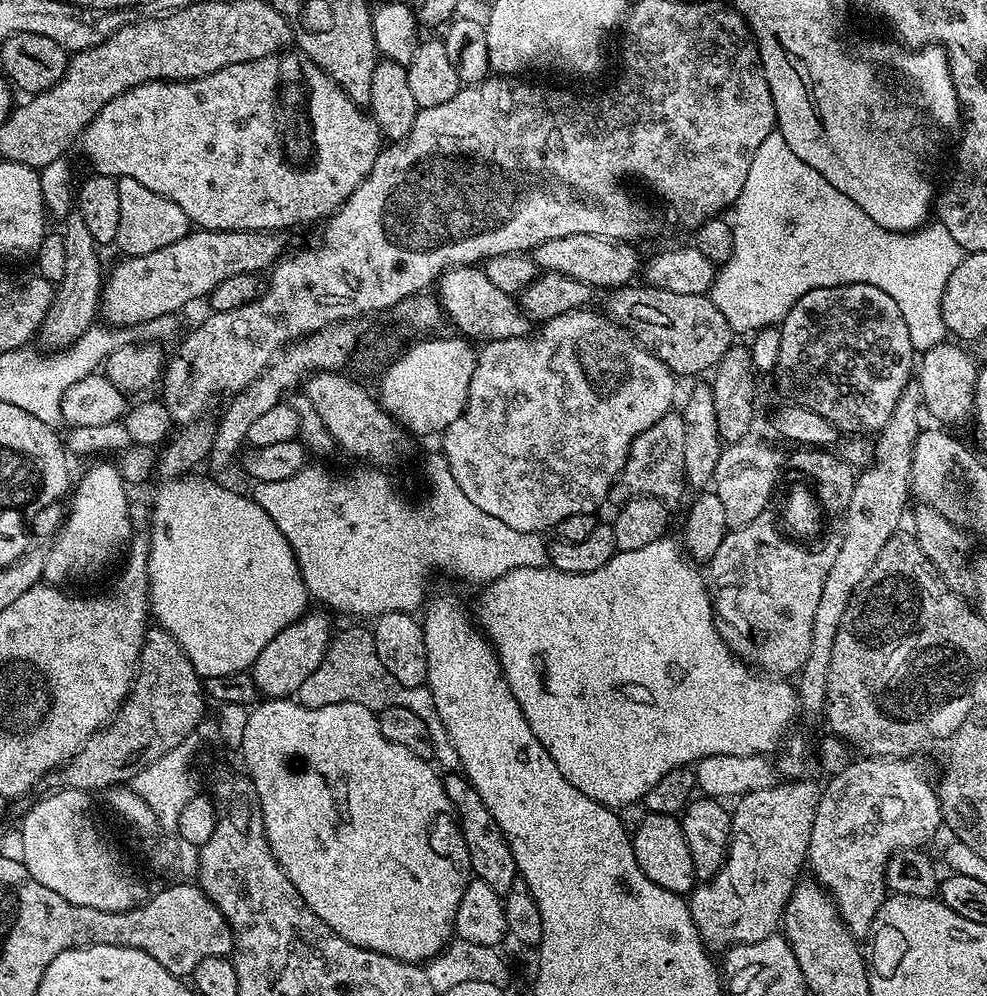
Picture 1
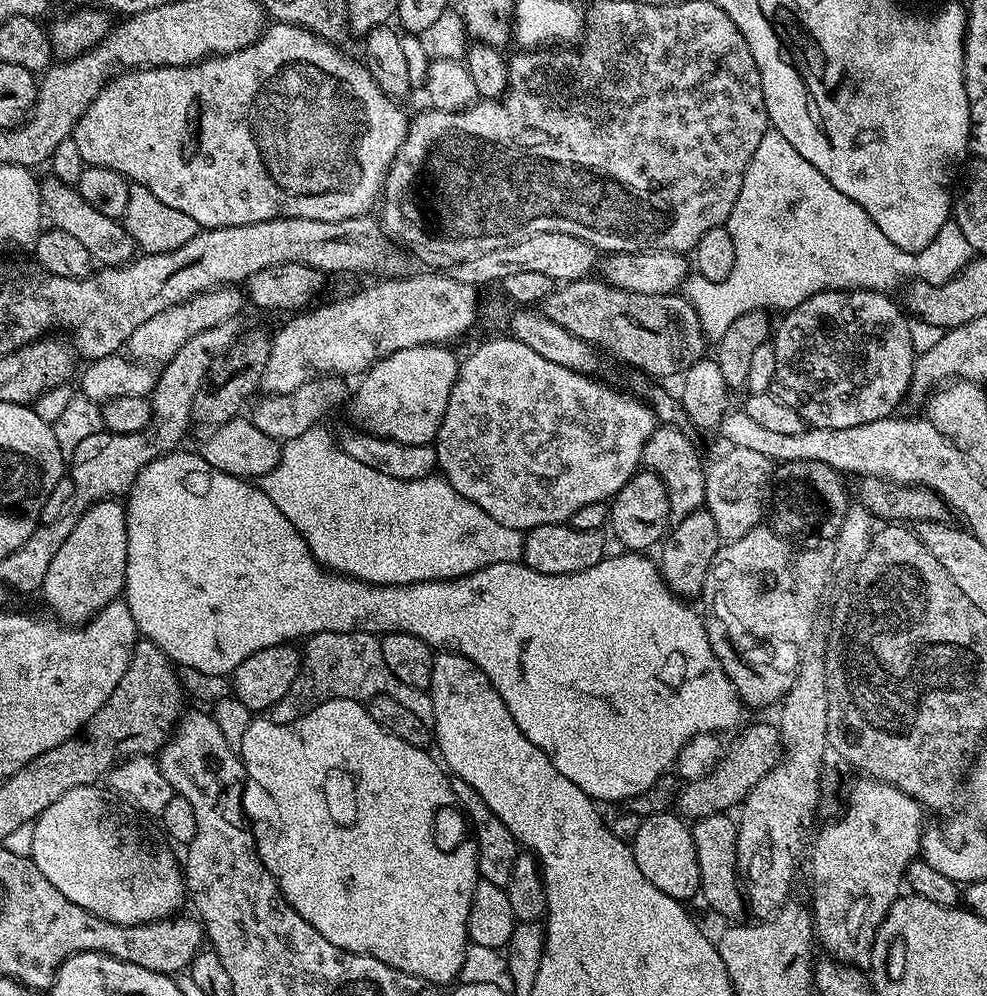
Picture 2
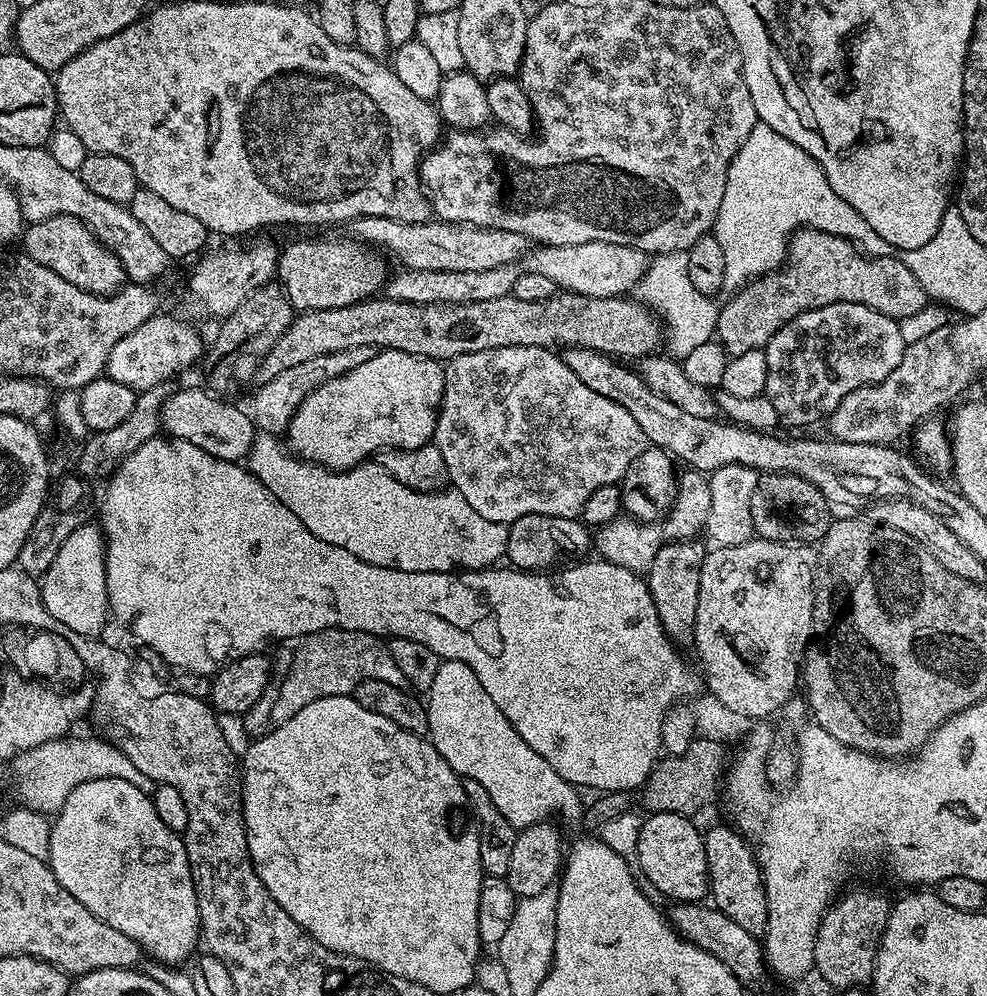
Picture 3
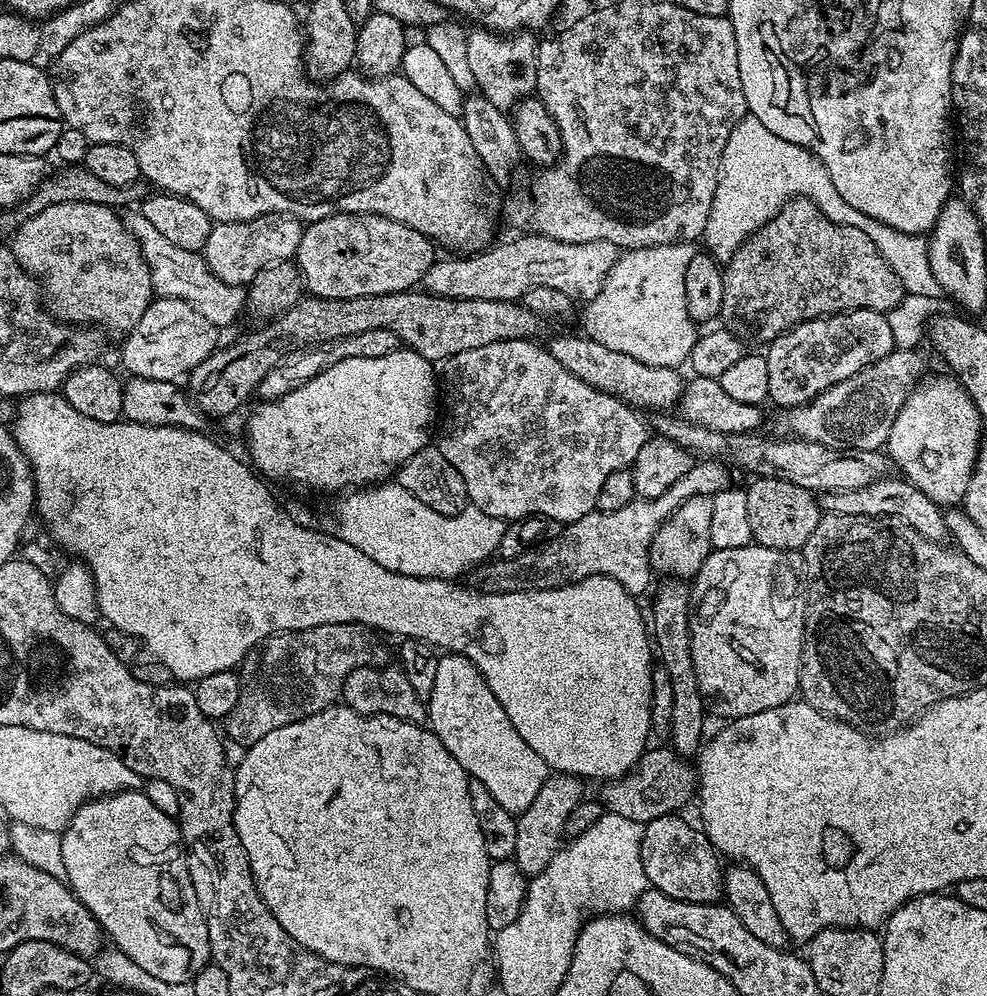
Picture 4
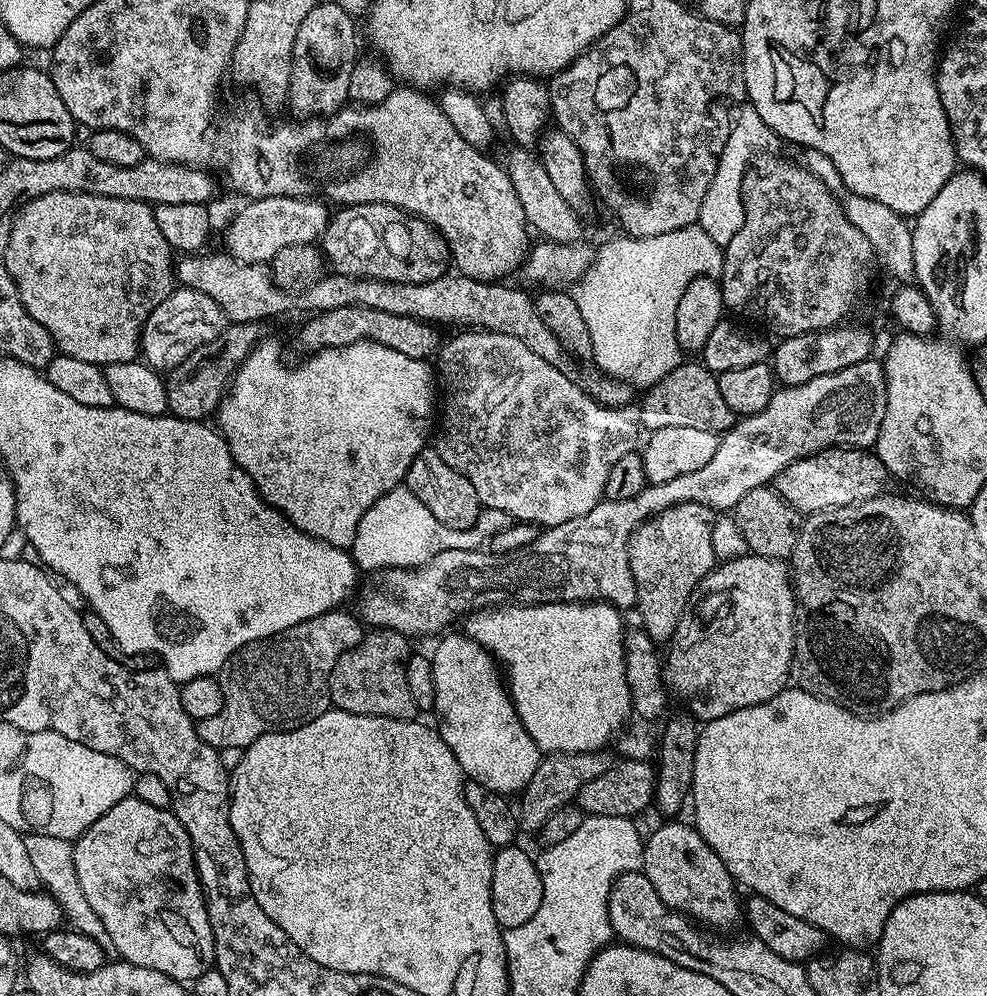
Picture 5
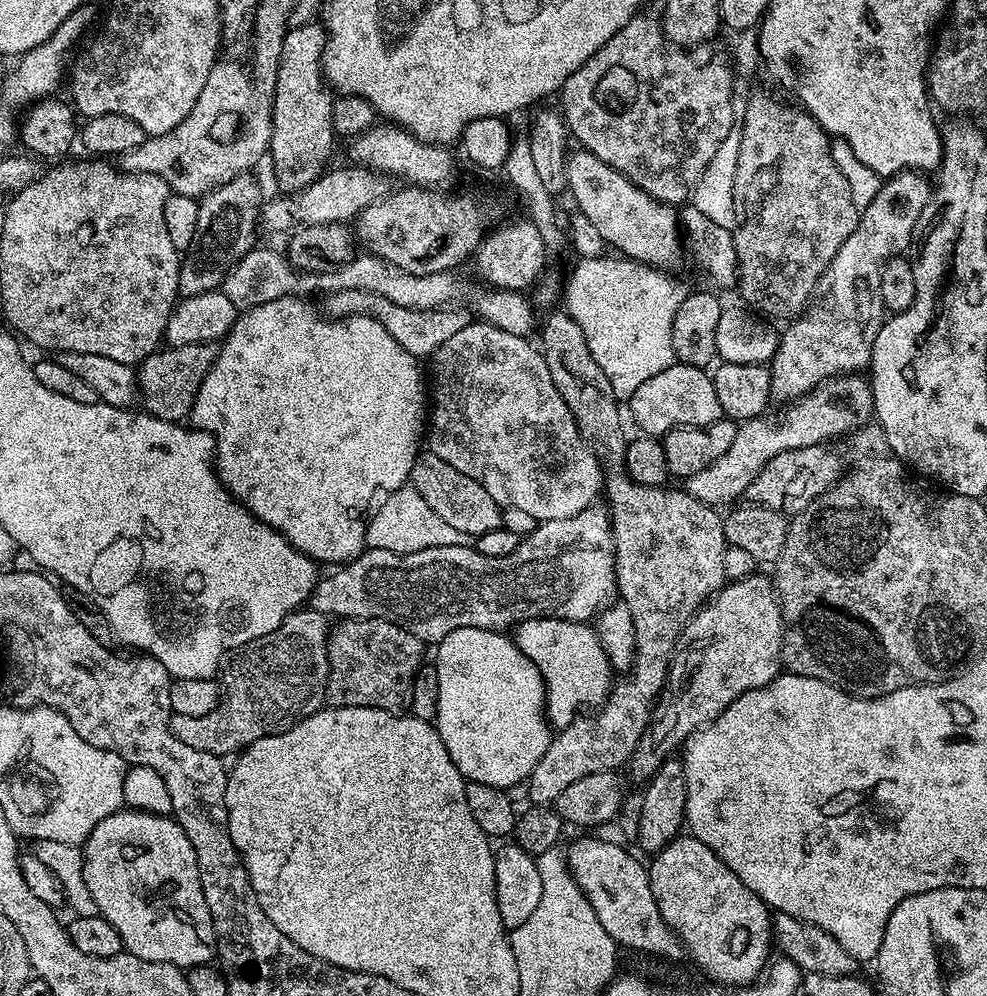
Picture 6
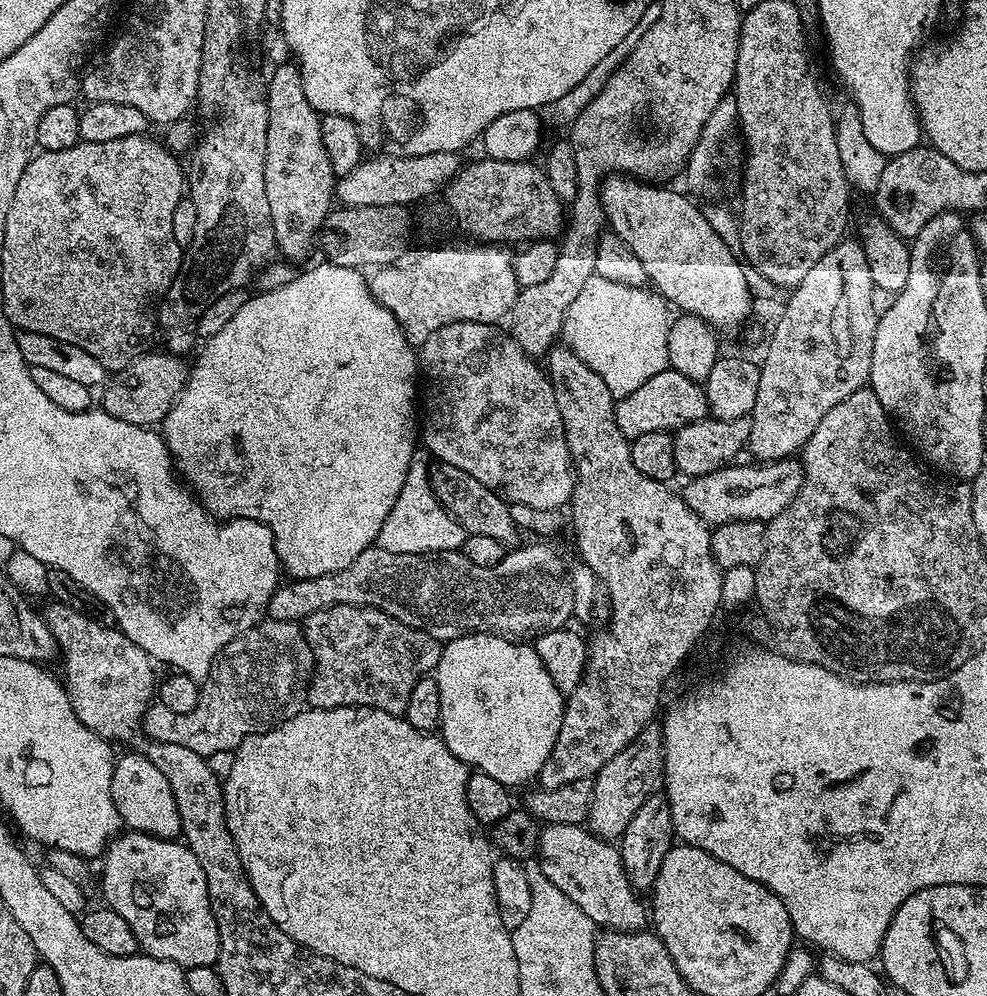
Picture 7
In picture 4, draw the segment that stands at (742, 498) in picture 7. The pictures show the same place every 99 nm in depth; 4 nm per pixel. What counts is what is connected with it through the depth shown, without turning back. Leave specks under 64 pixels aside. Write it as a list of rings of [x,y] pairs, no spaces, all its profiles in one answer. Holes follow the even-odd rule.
[[[885,475],[883,480],[875,480],[858,490],[845,492],[825,492],[819,497],[820,507],[825,513],[846,514],[847,516],[891,516],[910,525],[927,540],[944,542],[949,539],[948,527],[944,521],[945,509],[935,504],[922,490],[918,490],[909,480]]]

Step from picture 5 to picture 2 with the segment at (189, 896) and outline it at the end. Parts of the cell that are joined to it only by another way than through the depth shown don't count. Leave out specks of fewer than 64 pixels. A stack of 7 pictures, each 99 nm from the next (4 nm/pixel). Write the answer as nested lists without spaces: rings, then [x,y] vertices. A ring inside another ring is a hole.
[[[96,784],[66,790],[54,806],[46,806],[32,824],[34,850],[32,861],[46,874],[50,886],[62,890],[74,906],[82,906],[90,914],[115,924],[149,924],[169,919],[186,904],[186,889],[181,861],[168,848],[159,848],[144,837],[144,832],[132,821],[133,813],[124,812],[123,803],[115,804]]]

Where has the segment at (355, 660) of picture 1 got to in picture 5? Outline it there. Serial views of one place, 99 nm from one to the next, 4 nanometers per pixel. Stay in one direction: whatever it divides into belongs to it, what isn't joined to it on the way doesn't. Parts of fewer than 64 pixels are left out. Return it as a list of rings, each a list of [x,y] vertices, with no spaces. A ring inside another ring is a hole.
[[[344,611],[320,614],[318,618],[298,622],[298,626],[290,626],[290,630],[282,630],[278,634],[255,640],[238,649],[226,668],[228,680],[223,681],[222,710],[218,710],[214,718],[206,718],[196,725],[196,732],[202,738],[202,742],[217,750],[226,746],[246,749],[266,734],[289,732],[306,722],[314,722],[314,718],[330,711],[332,708],[330,674],[342,653],[347,652],[355,644],[361,644],[366,635],[365,625],[351,611],[350,613]]]

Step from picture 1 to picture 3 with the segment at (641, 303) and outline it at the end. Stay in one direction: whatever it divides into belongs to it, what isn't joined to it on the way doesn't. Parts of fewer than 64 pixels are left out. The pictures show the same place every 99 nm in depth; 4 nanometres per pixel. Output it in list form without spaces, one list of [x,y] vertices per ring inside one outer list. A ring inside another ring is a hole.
[[[563,290],[550,298],[542,298],[542,302],[522,302],[522,298],[510,294],[469,304],[411,304],[369,298],[341,308],[299,313],[282,338],[278,338],[276,345],[257,363],[255,383],[270,382],[270,378],[278,378],[282,370],[310,362],[310,358],[371,344],[380,350],[405,352],[441,362],[478,350],[498,350],[506,346],[538,346],[549,350],[589,348],[635,362],[641,356],[653,355],[659,344],[661,347],[662,324],[657,313],[641,304],[639,299],[624,296],[590,298],[586,294]]]

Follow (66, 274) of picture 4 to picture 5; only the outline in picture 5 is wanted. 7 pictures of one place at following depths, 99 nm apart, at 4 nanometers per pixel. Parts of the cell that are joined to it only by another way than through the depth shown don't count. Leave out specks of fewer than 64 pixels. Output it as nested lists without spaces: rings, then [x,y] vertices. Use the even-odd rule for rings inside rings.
[[[81,192],[42,194],[38,198],[34,198],[29,204],[23,205],[13,215],[10,242],[8,249],[2,254],[2,266],[10,274],[10,278],[14,280],[14,286],[22,300],[22,306],[26,306],[26,314],[30,314],[30,318],[34,318],[34,322],[41,324],[52,335],[52,341],[56,343],[57,353],[101,366],[125,364],[141,355],[140,335],[144,329],[146,318],[150,318],[153,310],[174,291],[174,253],[168,247],[166,238],[162,238],[162,230],[158,230],[153,205],[144,204],[141,200],[106,198],[105,196],[82,194]]]

